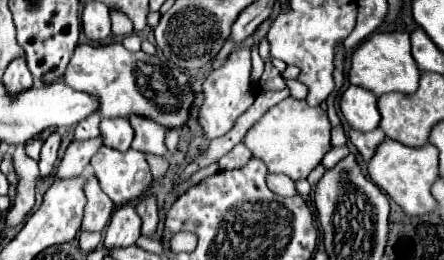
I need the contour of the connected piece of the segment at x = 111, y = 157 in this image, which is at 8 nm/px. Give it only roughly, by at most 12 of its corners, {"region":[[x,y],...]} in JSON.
{"region":[[100,147],[94,177],[116,207],[146,197],[146,155]]}

